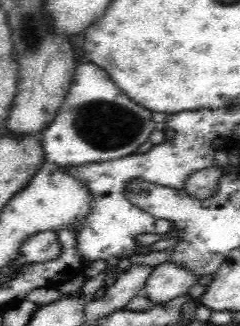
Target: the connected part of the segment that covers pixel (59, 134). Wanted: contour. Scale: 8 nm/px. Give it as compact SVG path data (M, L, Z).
M81 64L53 122L39 135L47 162L65 168L129 156L148 142L153 130L155 122L147 110L121 94L93 64Z

